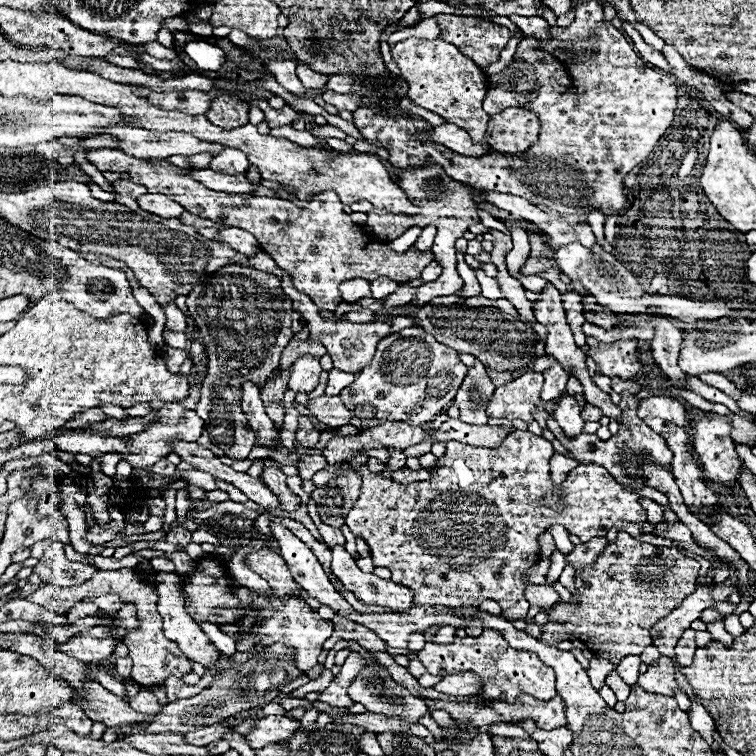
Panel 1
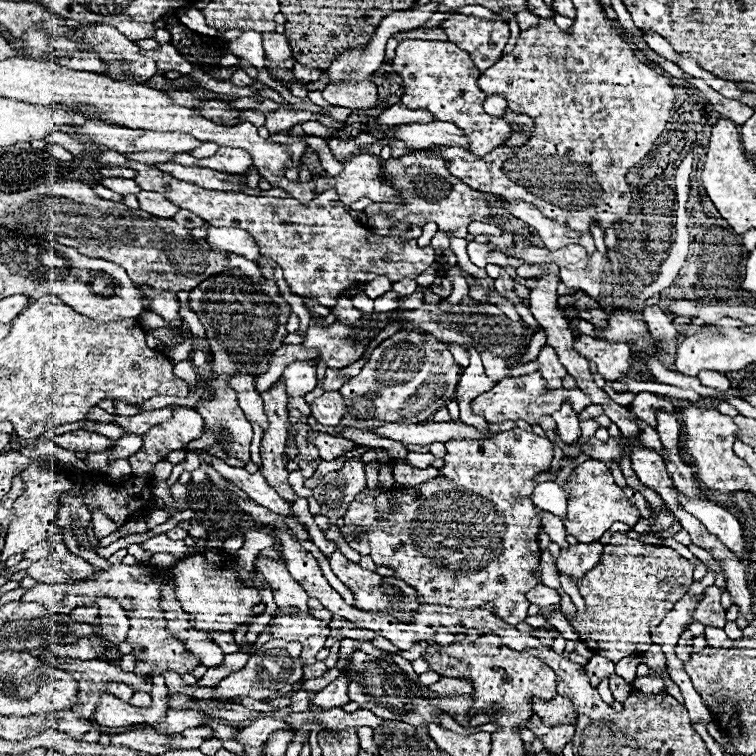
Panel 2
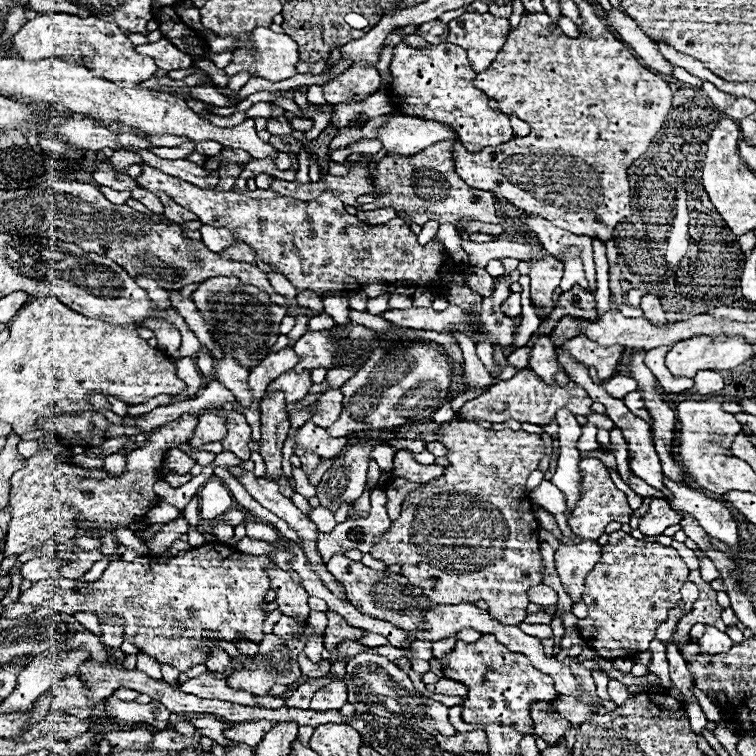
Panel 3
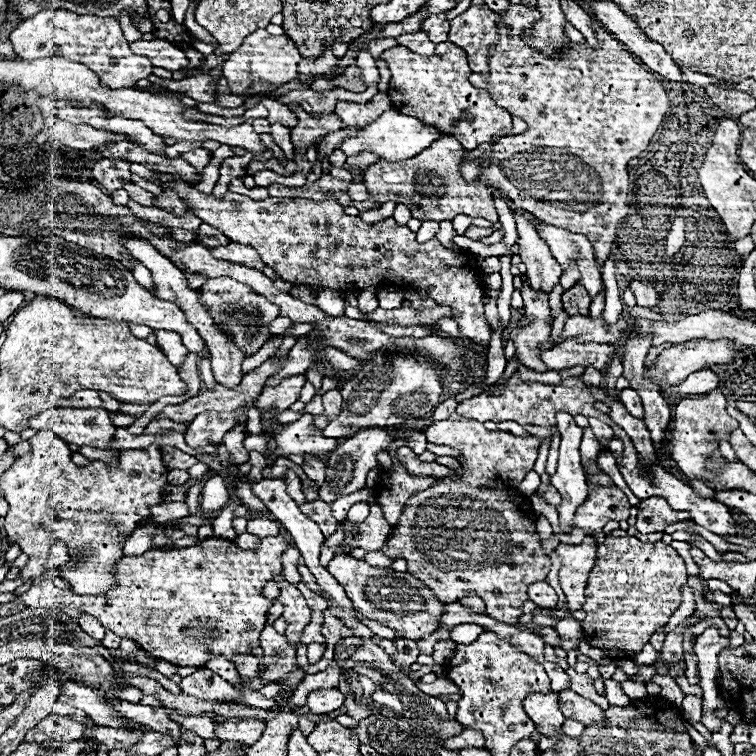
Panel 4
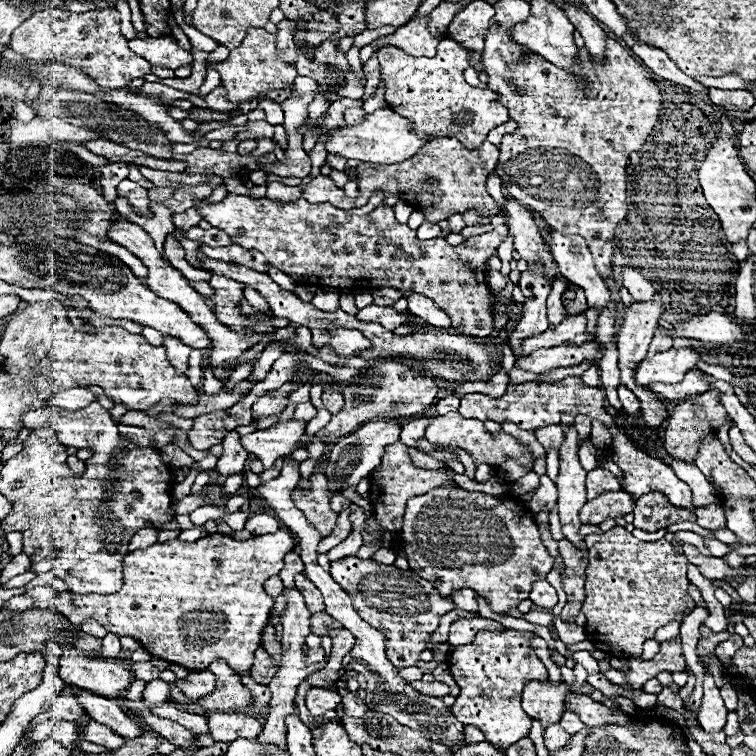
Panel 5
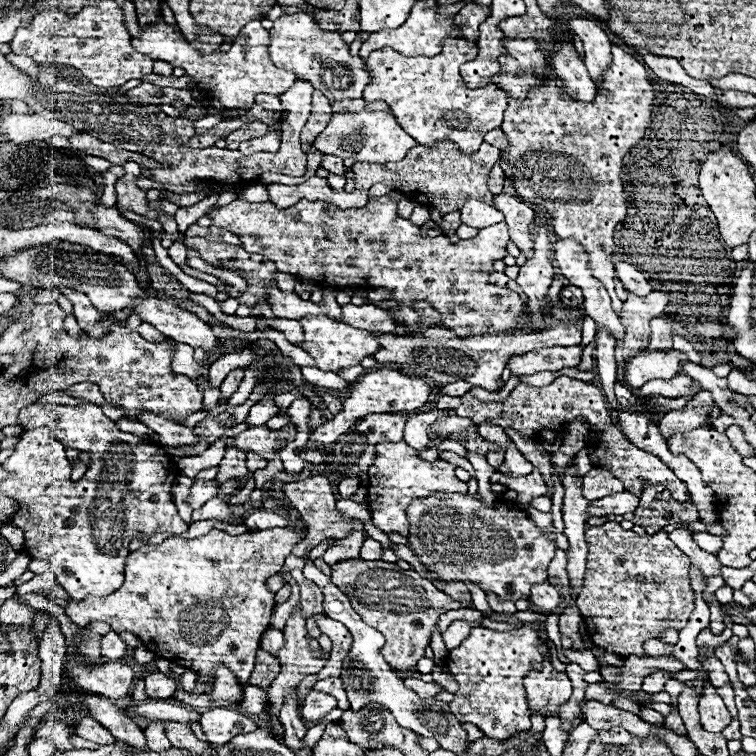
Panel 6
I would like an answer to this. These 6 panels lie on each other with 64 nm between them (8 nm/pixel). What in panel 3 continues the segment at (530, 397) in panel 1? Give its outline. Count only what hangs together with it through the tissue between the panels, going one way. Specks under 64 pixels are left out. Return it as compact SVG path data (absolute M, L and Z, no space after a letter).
M522 370L518 372L514 378L510 380L500 380L498 384L494 384L488 392L480 394L474 400L468 400L458 414L460 416L472 416L472 418L480 418L480 420L498 424L498 422L506 422L506 420L516 420L516 422L530 422L530 424L538 424L544 426L550 420L554 420L556 410L568 406L568 410L572 410L572 414L582 414L588 416L590 414L590 406L594 402L588 398L586 390L576 386L574 382L570 382L568 386L548 386L544 380L540 380L532 370Z

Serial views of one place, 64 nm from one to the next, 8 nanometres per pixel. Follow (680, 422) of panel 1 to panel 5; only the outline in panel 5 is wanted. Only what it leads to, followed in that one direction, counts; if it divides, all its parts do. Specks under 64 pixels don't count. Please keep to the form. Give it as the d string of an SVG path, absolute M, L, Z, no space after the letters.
M618 386L618 396L628 416L640 416L640 400L634 396L632 390L628 390L626 386Z

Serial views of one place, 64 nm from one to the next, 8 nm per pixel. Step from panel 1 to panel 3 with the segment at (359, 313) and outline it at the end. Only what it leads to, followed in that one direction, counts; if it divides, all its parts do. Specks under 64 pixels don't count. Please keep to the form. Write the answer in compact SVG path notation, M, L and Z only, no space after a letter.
M341 292L334 293L324 300L324 312L330 314L336 324L346 324L350 322L350 306L348 306L348 296Z

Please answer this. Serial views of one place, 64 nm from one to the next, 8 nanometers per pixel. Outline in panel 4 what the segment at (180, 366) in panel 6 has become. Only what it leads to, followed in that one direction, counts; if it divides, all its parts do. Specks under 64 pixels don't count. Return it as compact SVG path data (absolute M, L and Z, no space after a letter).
M154 330L154 334L158 340L158 348L164 350L164 354L168 356L168 360L174 366L180 366L184 362L184 358L188 356L188 352L182 346L180 336L176 332L170 332L170 330Z

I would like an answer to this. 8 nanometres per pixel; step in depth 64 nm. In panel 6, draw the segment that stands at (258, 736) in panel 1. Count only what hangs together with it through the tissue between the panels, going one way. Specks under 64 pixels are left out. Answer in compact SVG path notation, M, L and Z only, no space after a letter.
M212 708L200 716L200 726L208 736L210 744L226 744L238 734L248 734L258 728L258 724L242 714L240 710L230 708Z

